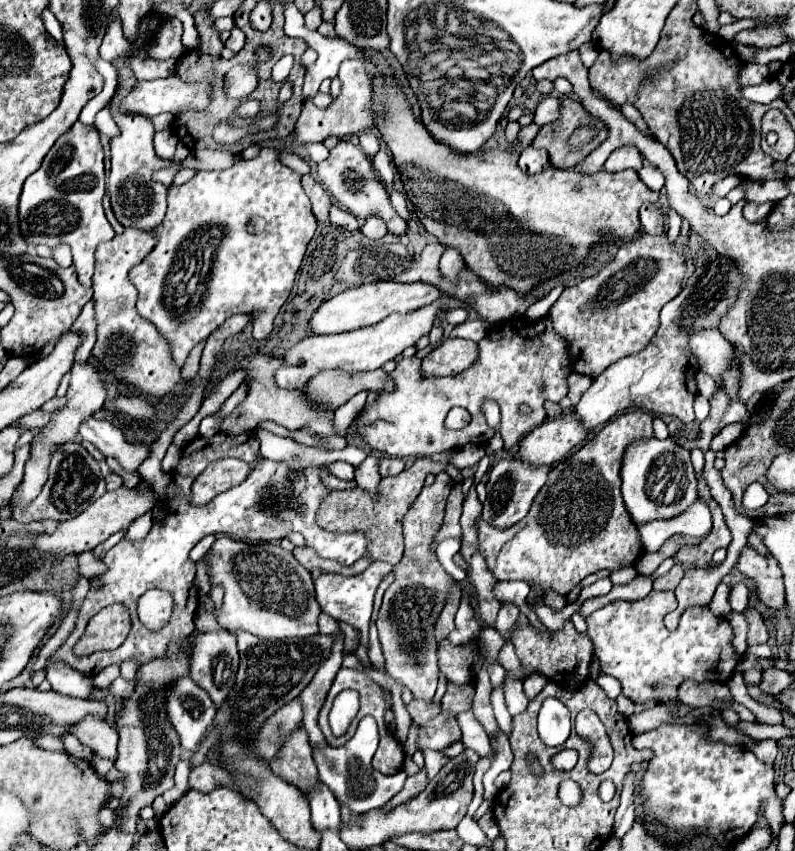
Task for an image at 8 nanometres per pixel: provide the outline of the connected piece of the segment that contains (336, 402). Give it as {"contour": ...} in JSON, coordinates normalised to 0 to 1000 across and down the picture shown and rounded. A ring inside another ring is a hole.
{"contour":[[[481,432],[468,437],[405,435],[382,456],[390,470],[420,482],[455,458],[470,461],[470,463],[496,461],[496,447]]]}

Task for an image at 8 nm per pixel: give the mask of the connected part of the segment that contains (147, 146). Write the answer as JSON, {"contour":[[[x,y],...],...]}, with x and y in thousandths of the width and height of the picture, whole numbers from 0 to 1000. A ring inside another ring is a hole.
{"contour":[[[151,66],[141,71],[141,78],[146,80],[148,87],[148,101],[146,110],[138,120],[138,132],[143,143],[151,150],[151,157],[138,162],[138,174],[141,174],[141,200],[136,209],[136,228],[141,237],[143,254],[156,268],[191,268],[204,261],[206,249],[209,249],[209,219],[201,214],[191,212],[191,204],[201,197],[214,195],[211,188],[204,188],[196,183],[194,172],[191,172],[191,160],[194,160],[194,146],[189,139],[179,134],[164,134],[151,127],[153,115],[171,101],[171,89],[164,80],[164,66]]]}

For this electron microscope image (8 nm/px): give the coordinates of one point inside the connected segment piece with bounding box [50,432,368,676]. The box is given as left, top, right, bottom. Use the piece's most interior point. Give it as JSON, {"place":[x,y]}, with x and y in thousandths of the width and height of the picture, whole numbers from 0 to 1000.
{"place":[340,592]}

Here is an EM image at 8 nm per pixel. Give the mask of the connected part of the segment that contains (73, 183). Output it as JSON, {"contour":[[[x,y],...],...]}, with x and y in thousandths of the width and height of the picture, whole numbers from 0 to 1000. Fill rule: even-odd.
{"contour":[[[96,143],[70,165],[53,195],[35,207],[23,240],[28,280],[35,287],[58,287],[63,291],[86,287],[91,291],[98,327],[106,336],[116,336],[118,296],[123,287],[141,282],[146,275],[128,244],[131,207],[131,176],[123,153]]]}

